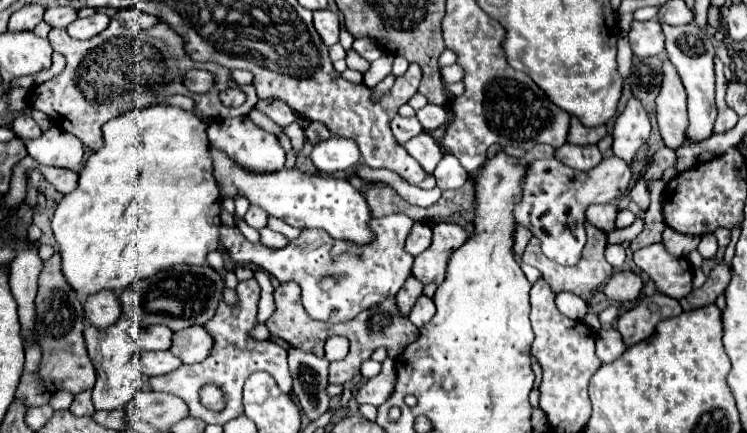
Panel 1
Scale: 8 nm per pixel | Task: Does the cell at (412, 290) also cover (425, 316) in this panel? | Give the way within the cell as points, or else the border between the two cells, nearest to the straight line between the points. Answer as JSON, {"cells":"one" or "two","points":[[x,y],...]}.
{"cells":"two","points":[[409,317],[412,308],[416,305],[416,302],[423,295]]}

